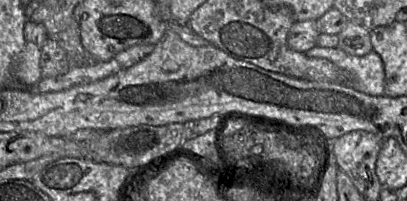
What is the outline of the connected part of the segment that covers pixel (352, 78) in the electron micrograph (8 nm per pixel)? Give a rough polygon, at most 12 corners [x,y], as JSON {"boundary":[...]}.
{"boundary":[[316,45],[305,54],[327,59],[348,75],[345,84],[384,95],[384,65],[374,50],[353,56]]}

